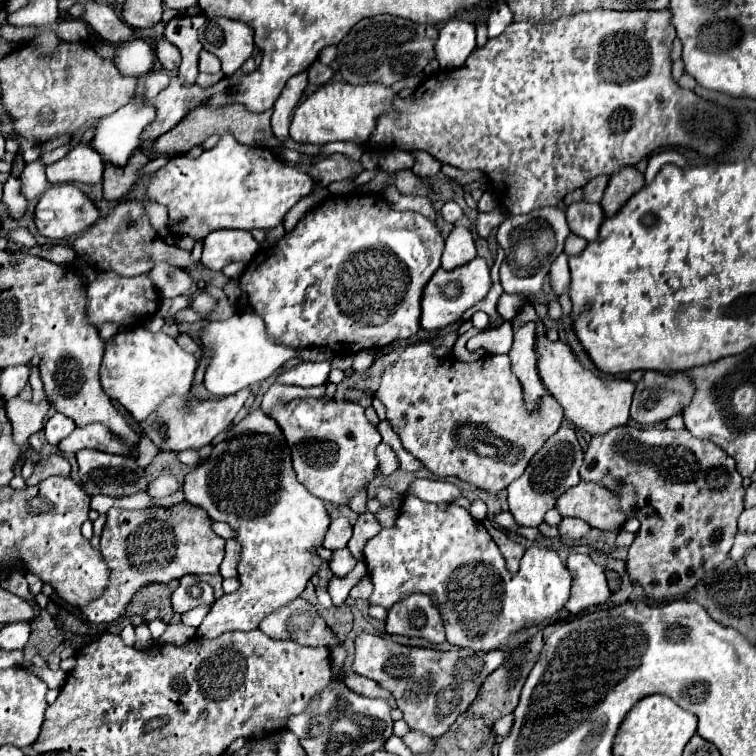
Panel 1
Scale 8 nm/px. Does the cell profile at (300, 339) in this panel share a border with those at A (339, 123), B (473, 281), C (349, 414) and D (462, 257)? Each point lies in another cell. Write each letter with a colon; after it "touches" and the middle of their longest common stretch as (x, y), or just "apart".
A: apart
B: touches (421, 295)
C: apart
D: touches (442, 253)

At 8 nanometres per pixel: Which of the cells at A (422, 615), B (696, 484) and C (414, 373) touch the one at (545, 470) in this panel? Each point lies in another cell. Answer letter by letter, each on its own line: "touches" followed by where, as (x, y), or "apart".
A: apart
B: touches (580, 465)
C: touches (532, 455)

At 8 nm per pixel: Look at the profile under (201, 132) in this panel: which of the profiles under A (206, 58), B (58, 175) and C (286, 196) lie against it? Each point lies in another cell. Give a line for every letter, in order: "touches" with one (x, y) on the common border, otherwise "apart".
A: apart
B: apart
C: touches (245, 144)

